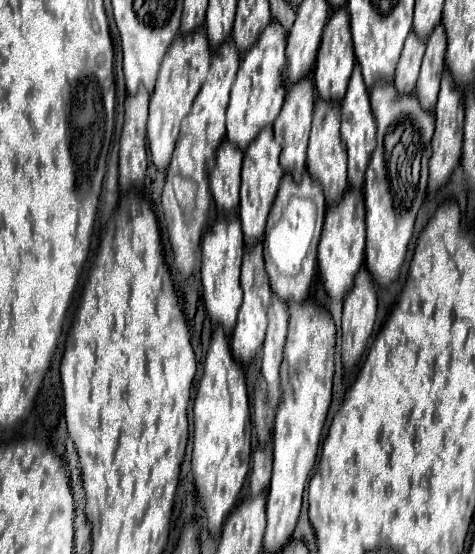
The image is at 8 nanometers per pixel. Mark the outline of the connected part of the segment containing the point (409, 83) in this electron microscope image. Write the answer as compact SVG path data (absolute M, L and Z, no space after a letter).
M410 32L404 42L402 56L396 66L396 76L394 76L394 86L400 94L408 94L414 90L424 50L426 50L424 38L418 38L414 32Z

